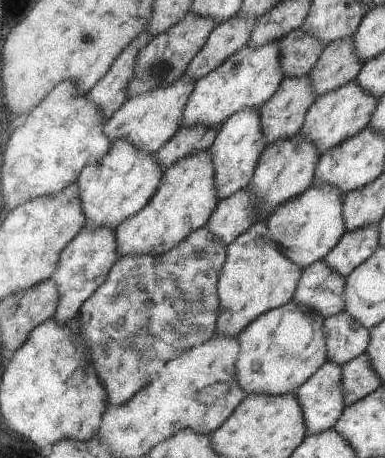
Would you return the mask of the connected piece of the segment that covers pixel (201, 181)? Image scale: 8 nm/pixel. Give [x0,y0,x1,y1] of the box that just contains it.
[116,150,218,256]

